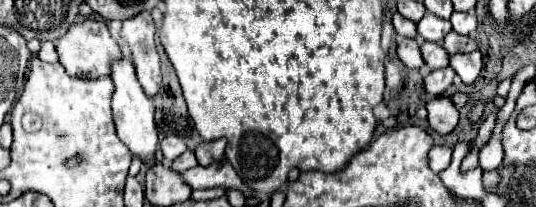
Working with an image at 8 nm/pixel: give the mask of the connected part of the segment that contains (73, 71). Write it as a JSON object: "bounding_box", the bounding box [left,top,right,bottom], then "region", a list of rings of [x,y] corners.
{"bounding_box":[56,19,122,77],"region":[[[84,19],[84,21],[72,23],[70,31],[66,31],[66,35],[62,39],[58,39],[56,51],[58,51],[62,67],[70,75],[82,75],[82,77],[110,75],[110,61],[114,61],[122,55],[118,43],[110,37],[106,23],[96,21],[96,19]]]}

